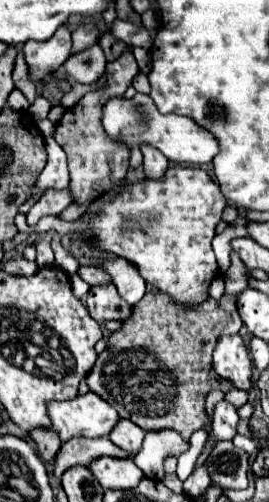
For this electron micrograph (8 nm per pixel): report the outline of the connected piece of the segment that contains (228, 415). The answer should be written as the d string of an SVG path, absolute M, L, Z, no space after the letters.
M221 401L215 405L215 413L213 413L213 423L211 423L211 431L209 431L209 439L207 439L207 445L205 445L205 455L209 453L209 449L215 445L215 441L219 439L233 439L235 437L235 427L239 423L239 417L237 417L237 409L227 403L227 401Z

